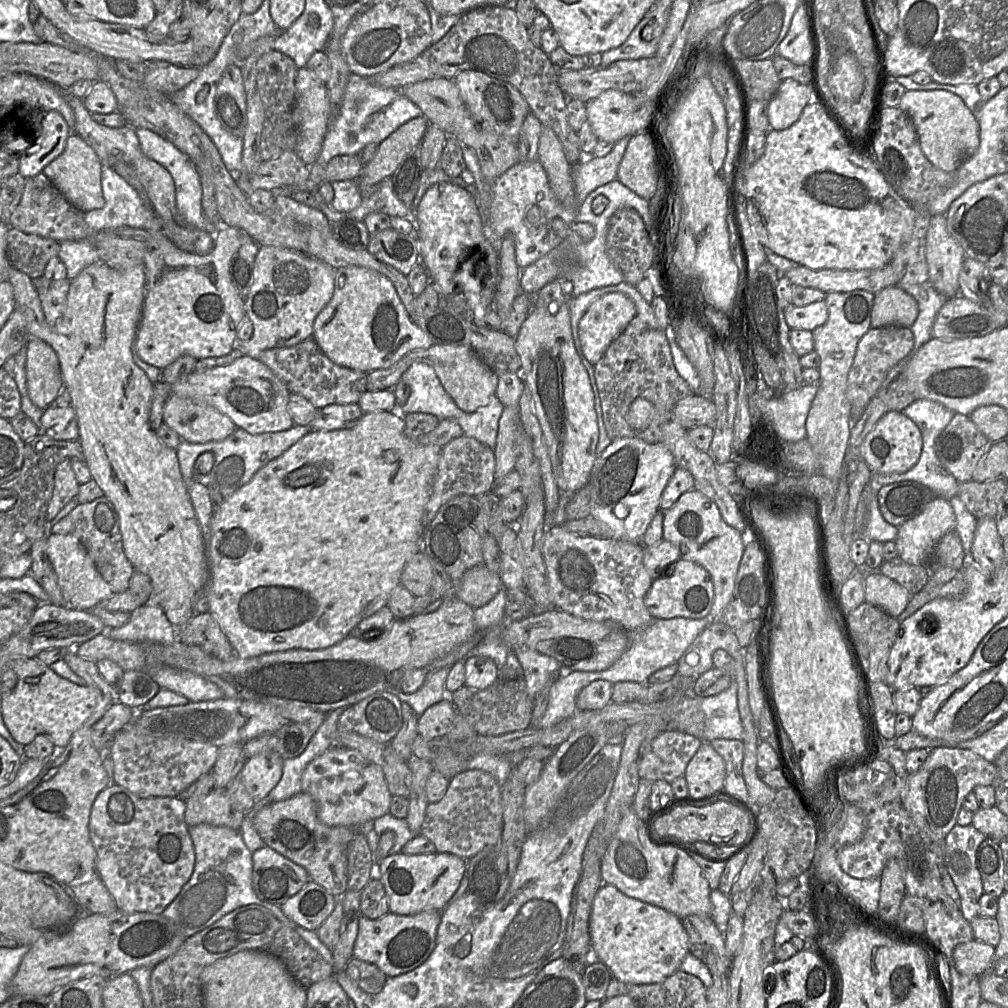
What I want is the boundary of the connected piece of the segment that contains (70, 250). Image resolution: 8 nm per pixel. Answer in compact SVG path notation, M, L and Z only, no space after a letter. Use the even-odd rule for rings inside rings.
M87 239L60 242L59 258L67 269L67 278L74 279L85 267L100 261L98 250Z

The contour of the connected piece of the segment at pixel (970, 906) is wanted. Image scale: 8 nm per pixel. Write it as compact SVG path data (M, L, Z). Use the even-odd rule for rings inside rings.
M955 824L944 839L944 865L959 893L961 912L967 921L979 916L979 901L984 893L981 875L976 867L976 851L987 836L972 824L960 826Z

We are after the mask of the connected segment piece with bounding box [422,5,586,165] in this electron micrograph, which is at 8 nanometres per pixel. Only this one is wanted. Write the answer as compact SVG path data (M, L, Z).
M505 5L476 7L462 14L445 36L431 44L422 55L428 59L435 78L453 79L463 70L476 70L512 84L523 95L542 127L554 131L567 161L575 165L586 158L581 152L576 132L568 123L568 98L558 84L558 69L566 68L555 67L549 54L533 44L515 9Z

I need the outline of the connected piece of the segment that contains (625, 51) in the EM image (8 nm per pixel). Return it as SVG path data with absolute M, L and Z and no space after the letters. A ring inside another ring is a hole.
M652 4L627 40L619 47L602 54L601 65L609 65L618 60L655 56L669 13L670 9L667 7L653 6Z

